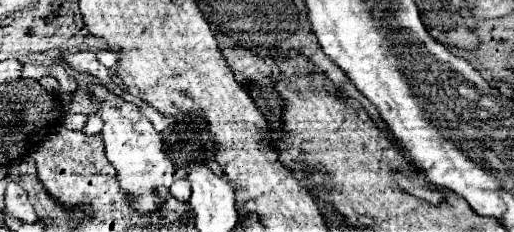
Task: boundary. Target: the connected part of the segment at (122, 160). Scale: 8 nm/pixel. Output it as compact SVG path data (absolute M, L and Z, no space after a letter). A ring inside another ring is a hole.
M90 83L86 93L92 99L92 103L98 105L96 115L104 119L102 139L106 145L106 157L118 173L122 191L134 195L132 207L138 209L140 213L150 213L154 209L160 209L162 201L154 195L156 187L158 185L170 187L174 181L174 171L176 171L168 151L164 149L166 143L162 135L152 127L152 123L142 115L142 111L136 105L126 103L120 95L112 93L102 83Z

